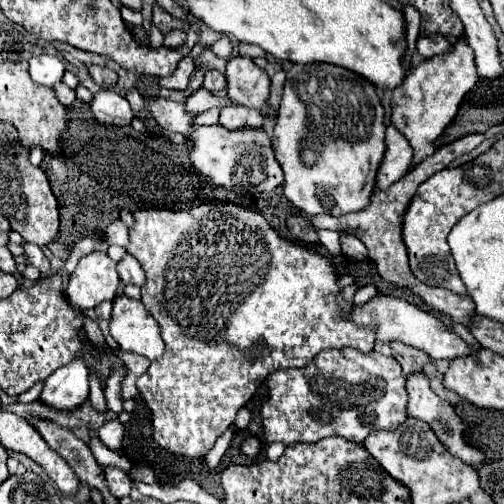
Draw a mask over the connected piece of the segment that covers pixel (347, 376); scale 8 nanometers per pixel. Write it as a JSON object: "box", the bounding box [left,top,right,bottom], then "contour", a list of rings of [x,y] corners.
{"box":[261,348,407,442],"contour":[[[353,348],[325,350],[305,368],[277,370],[267,376],[269,398],[261,408],[265,442],[319,442],[327,436],[341,436],[351,442],[363,442],[371,430],[393,430],[407,420],[407,390],[405,376],[395,358],[387,358],[379,352],[361,354]]]}

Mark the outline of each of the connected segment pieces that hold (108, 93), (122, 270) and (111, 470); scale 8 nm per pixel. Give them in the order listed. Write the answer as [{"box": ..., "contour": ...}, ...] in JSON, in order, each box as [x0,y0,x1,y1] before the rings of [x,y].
[{"box":[91,90,135,126],"contour":[[[99,90],[91,100],[91,112],[97,122],[113,126],[127,126],[135,116],[129,102],[115,90]]]},{"box":[117,254,145,286],"contour":[[[129,254],[117,262],[117,272],[125,284],[137,284],[137,286],[145,284],[145,272],[141,264]]]},{"box":[105,466,131,498],"contour":[[[105,466],[105,480],[107,480],[107,488],[115,498],[123,498],[129,496],[131,490],[131,478],[117,466]]]}]

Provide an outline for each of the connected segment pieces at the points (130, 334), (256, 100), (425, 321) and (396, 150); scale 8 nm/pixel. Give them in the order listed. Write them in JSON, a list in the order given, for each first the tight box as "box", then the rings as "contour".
[{"box":[109,294,165,360],"contour":[[[125,294],[115,296],[109,328],[121,350],[141,354],[149,360],[155,360],[163,354],[165,344],[159,324],[149,312],[145,312],[145,306],[139,300],[133,300]]]},{"box":[227,56,275,118],"contour":[[[233,56],[227,60],[227,98],[245,108],[259,110],[263,118],[275,118],[269,104],[269,76],[257,68],[249,56]]]},{"box":[351,296,475,360],"contour":[[[379,296],[363,306],[357,306],[351,314],[351,320],[355,324],[365,324],[365,326],[377,326],[377,342],[391,342],[391,340],[399,340],[403,344],[409,344],[413,348],[423,350],[427,356],[431,356],[433,360],[437,358],[445,358],[445,360],[453,360],[455,356],[469,356],[475,352],[473,346],[469,346],[461,336],[457,336],[455,332],[451,332],[435,314],[425,312],[413,304],[409,304],[407,300],[401,298],[393,298],[393,296]]]},{"box":[377,126,413,190],"contour":[[[387,126],[387,136],[385,136],[385,156],[379,164],[379,172],[377,172],[377,188],[385,190],[389,188],[393,182],[397,182],[399,178],[403,178],[411,166],[411,158],[413,158],[413,150],[409,146],[409,142],[393,128]]]}]

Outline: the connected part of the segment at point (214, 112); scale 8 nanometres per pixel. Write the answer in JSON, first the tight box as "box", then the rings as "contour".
{"box":[195,108,221,126],"contour":[[[211,108],[207,112],[201,112],[195,116],[195,126],[201,126],[201,124],[217,124],[219,122],[219,112],[221,108]]]}

